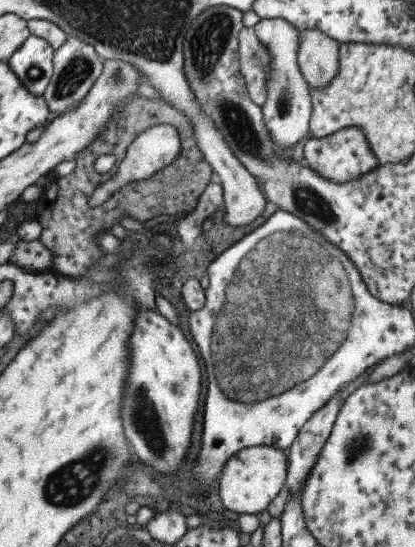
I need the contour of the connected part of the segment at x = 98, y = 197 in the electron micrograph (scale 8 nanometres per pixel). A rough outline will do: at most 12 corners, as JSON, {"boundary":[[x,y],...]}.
{"boundary":[[150,126],[128,145],[116,174],[88,206],[130,181],[156,178],[178,154],[174,127]]}

